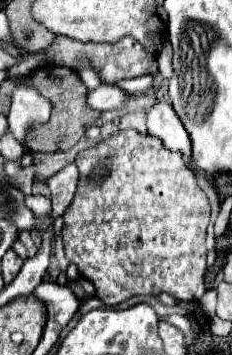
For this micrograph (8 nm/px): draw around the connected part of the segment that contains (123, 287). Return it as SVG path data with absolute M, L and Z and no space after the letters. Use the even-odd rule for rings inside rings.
M126 130L126 132L118 132L116 136L110 136L102 142L98 142L94 148L88 148L84 152L80 152L76 156L76 166L80 172L78 178L78 186L76 186L76 194L74 200L70 202L70 206L66 208L66 212L62 214L64 218L64 226L62 226L62 242L64 242L64 250L66 250L66 258L68 262L78 266L78 272L90 280L96 288L96 296L106 304L106 306L116 306L124 300L128 300L130 296L142 294L142 296L156 296L158 292L166 292L170 296L174 296L176 300L198 300L204 290L204 274L206 274L206 226L210 220L210 204L206 194L198 188L196 184L196 176L194 172L186 166L184 158L176 152L170 152L164 148L164 144L158 138L152 138L148 134L140 134L136 130Z

